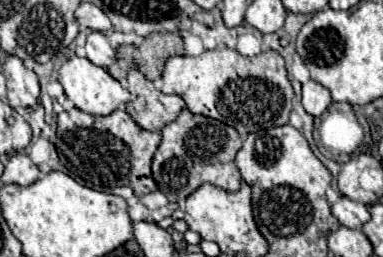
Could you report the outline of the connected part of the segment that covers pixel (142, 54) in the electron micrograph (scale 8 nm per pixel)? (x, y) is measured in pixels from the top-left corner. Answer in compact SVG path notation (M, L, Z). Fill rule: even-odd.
M169 32L167 34L151 34L137 48L135 62L137 62L137 68L149 80L159 80L165 60L175 54L185 54L183 40L179 38L179 34L169 34Z

